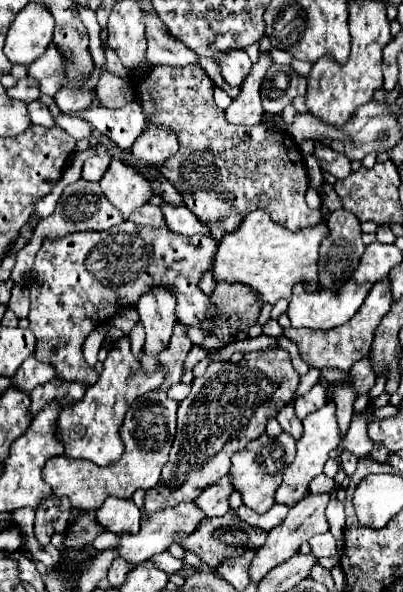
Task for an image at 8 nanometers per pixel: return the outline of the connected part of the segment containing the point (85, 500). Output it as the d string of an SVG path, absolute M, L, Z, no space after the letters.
M153 390L131 404L125 422L121 426L121 440L125 444L125 454L107 464L97 466L87 460L67 460L67 456L57 456L49 460L43 468L43 480L53 488L55 496L67 496L71 506L81 512L95 512L103 506L105 498L131 498L135 490L151 490L161 476L161 468L169 460L169 450L175 436L175 414L177 402L169 400L165 392Z

